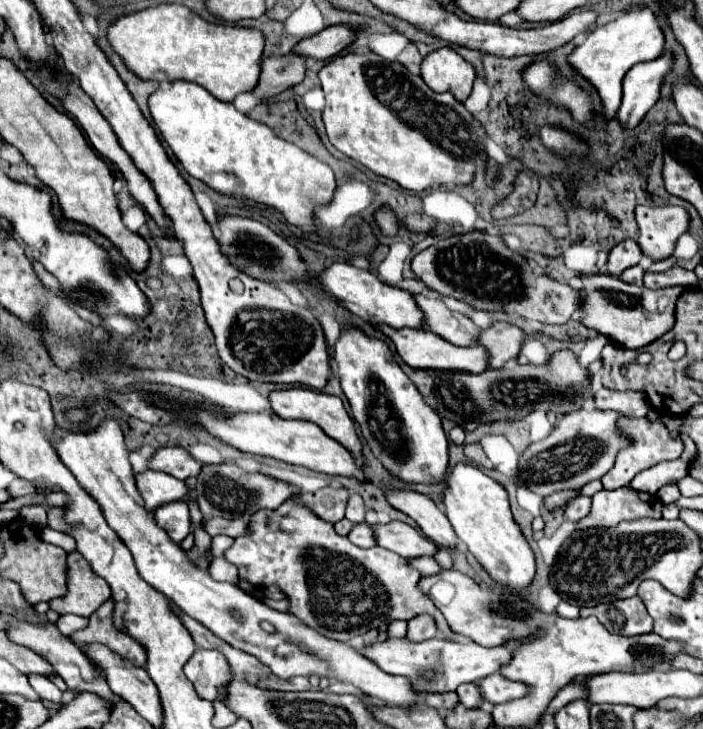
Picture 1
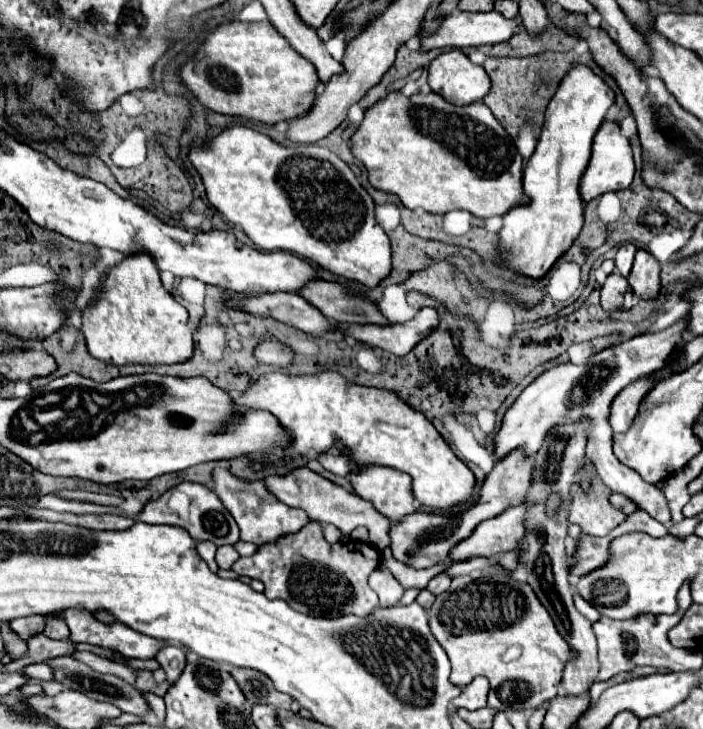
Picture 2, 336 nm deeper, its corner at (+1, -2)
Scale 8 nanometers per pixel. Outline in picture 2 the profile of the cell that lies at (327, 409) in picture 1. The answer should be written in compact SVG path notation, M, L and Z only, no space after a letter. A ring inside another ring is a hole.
M364 466L358 472L352 470L348 476L350 476L350 484L352 484L354 492L360 498L372 502L374 508L392 522L400 522L406 514L416 510L414 494L412 494L412 478L408 474L404 474L400 470L392 470L388 466Z

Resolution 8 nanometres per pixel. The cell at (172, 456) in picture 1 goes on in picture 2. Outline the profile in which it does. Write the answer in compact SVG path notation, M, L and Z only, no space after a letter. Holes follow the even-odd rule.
M214 468L212 482L214 482L216 496L222 500L222 504L228 508L228 512L234 516L234 520L240 528L240 540L244 540L244 542L262 544L268 540L276 540L276 536L282 536L284 532L298 532L304 524L310 522L306 512L302 512L298 508L290 508L286 504L280 504L264 488L262 480L242 480L224 468Z

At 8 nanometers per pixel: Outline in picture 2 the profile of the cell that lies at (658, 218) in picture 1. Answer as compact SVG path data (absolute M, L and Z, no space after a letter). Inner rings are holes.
M638 250L628 284L640 298L654 298L660 290L660 262L646 250Z

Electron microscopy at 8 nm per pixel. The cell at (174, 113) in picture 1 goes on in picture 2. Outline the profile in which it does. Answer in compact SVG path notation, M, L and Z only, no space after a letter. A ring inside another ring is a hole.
M232 126L206 142L194 140L188 150L188 160L198 170L210 204L222 212L228 222L240 224L248 238L262 250L292 252L368 288L388 276L392 268L390 240L374 218L374 200L362 188L350 166L328 148L316 144L282 146L252 128Z

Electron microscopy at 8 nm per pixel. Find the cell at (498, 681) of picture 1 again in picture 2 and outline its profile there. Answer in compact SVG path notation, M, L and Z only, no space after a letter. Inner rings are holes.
M478 676L466 686L466 690L462 690L462 694L458 698L452 700L452 710L484 708L486 706L486 694L488 694L488 680L484 676Z

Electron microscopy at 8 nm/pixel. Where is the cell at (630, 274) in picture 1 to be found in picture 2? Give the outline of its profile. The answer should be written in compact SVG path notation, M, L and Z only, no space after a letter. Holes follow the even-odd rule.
M612 272L602 284L602 308L606 312L616 312L622 308L624 292L628 290L628 280L620 276L620 272Z

